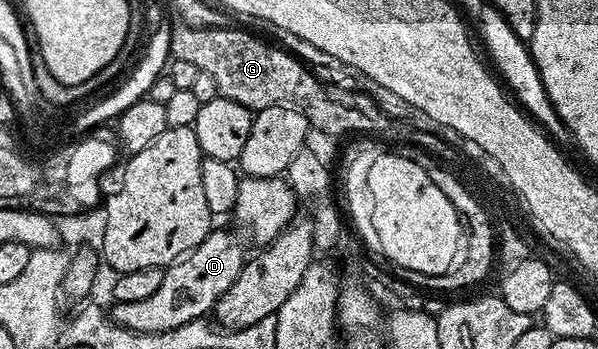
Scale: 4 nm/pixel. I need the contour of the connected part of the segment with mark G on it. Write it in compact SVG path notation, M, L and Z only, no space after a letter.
M181 21L174 23L170 27L172 36L168 42L171 58L196 65L202 73L210 73L219 98L238 101L238 105L253 113L271 107L294 109L306 117L313 132L321 131L324 135L364 137L371 129L372 119L362 108L335 99L340 97L313 77L311 71L283 47L268 44L248 31L236 31L235 26L208 29L191 28Z

